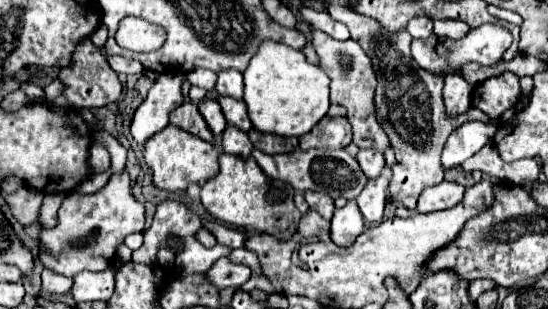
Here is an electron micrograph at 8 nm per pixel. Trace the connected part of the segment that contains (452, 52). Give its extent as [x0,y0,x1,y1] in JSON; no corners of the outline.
[412,24,512,76]

